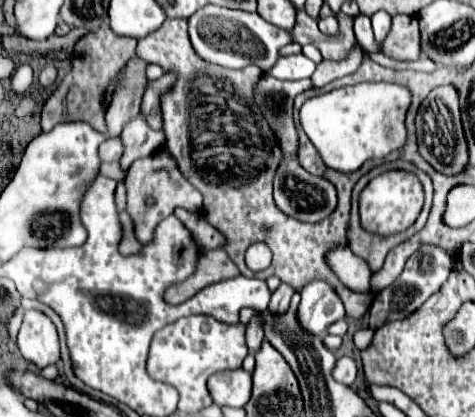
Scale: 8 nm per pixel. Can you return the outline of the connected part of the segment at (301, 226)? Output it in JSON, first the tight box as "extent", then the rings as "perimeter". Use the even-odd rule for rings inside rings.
{"extent":[137,19,379,319],"perimeter":[[[167,19],[157,31],[139,39],[137,55],[147,63],[157,63],[165,69],[165,73],[175,73],[177,81],[169,93],[161,95],[163,109],[163,131],[167,137],[167,149],[175,157],[183,177],[201,191],[205,219],[215,225],[225,237],[225,251],[233,259],[233,263],[241,269],[245,277],[267,279],[271,275],[279,277],[283,283],[293,285],[295,291],[301,291],[307,281],[323,279],[333,285],[335,293],[343,299],[345,311],[349,317],[360,319],[367,311],[369,295],[359,295],[341,285],[337,275],[325,265],[325,253],[337,243],[345,241],[349,207],[351,207],[351,189],[357,179],[379,165],[377,161],[367,161],[357,173],[333,173],[333,169],[325,169],[321,155],[315,145],[307,139],[305,133],[299,133],[299,155],[297,161],[313,175],[321,175],[337,185],[339,189],[339,205],[337,209],[323,219],[321,223],[303,223],[281,213],[273,201],[273,177],[279,167],[279,159],[271,159],[271,133],[263,133],[263,119],[253,117],[253,85],[261,77],[261,71],[255,65],[247,65],[245,69],[225,69],[197,57],[189,35],[185,19]],[[257,241],[267,241],[273,263],[259,273],[253,273],[245,265],[245,251],[249,245]]]}

